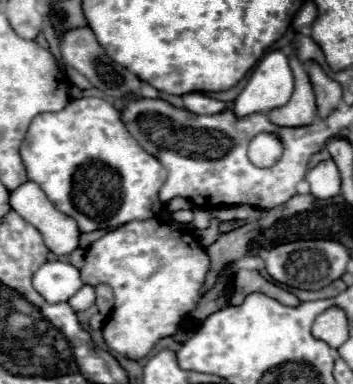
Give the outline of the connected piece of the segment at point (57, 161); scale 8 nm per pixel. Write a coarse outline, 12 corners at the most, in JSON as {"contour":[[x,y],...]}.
{"contour":[[103,98],[35,116],[27,178],[81,232],[163,212],[167,170]]}

